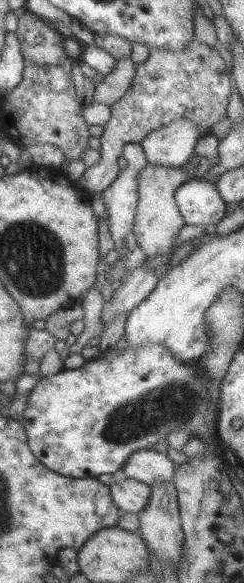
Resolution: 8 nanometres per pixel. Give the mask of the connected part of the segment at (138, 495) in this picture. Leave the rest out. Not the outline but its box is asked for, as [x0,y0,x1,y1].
[107,474,151,513]

